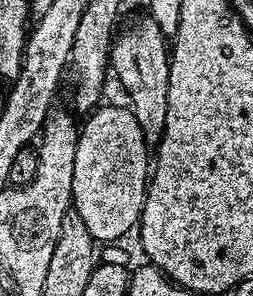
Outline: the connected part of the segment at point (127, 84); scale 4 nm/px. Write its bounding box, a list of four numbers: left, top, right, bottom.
[110,18,170,146]

